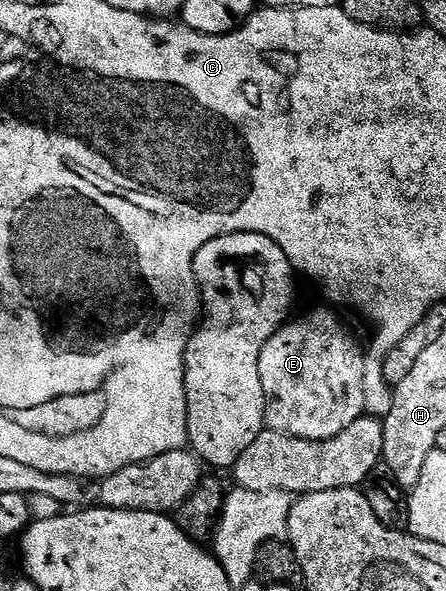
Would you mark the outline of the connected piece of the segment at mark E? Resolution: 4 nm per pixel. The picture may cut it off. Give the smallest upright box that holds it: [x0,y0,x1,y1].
[259,307,365,440]

